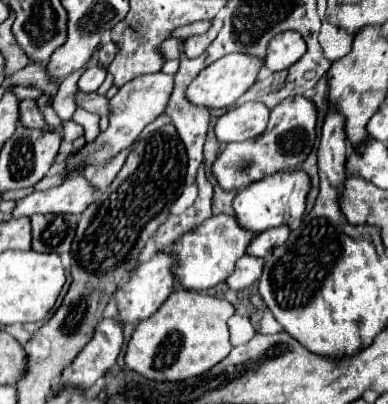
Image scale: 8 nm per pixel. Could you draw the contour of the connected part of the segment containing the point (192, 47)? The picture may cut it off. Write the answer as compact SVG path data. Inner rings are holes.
M213 20L213 26L209 28L209 32L205 32L205 34L201 34L201 36L191 36L191 38L187 38L185 44L183 44L185 56L187 56L187 58L197 58L197 56L201 56L201 54L207 50L207 46L215 40L215 36L219 34L221 26L223 26L221 20Z

